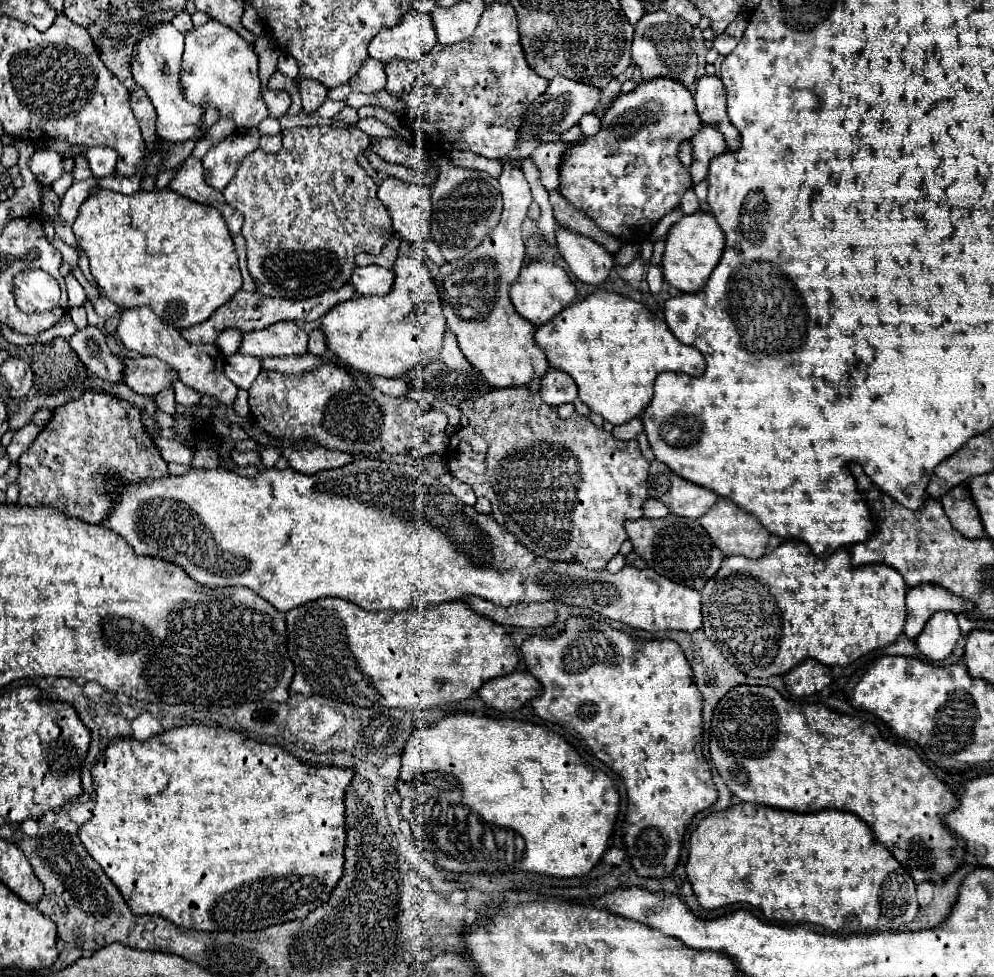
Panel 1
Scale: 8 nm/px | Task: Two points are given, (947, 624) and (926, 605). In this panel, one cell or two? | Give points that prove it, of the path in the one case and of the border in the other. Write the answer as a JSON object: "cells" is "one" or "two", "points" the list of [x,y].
{"cells":"two","points":[[915,640],[927,624],[927,621],[935,613],[946,611],[956,614]]}

